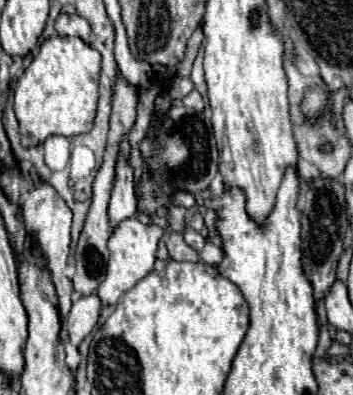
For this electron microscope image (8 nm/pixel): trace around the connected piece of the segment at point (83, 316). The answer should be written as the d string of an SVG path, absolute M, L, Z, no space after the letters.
M97 294L83 296L73 304L67 318L67 332L71 344L79 346L83 342L83 338L95 328L99 320L99 312L101 312L101 300Z

